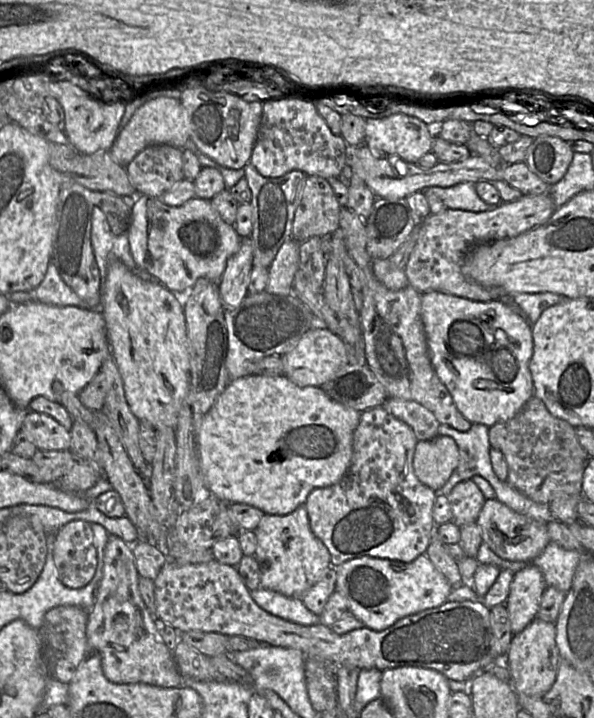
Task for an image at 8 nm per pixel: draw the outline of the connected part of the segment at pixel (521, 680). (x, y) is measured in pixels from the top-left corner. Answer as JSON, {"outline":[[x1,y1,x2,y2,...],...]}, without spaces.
{"outline":[[535,618,523,631,514,635,506,654,506,666,510,672,510,684,517,694,542,695,554,684,559,666,559,649,556,643,556,623]]}

